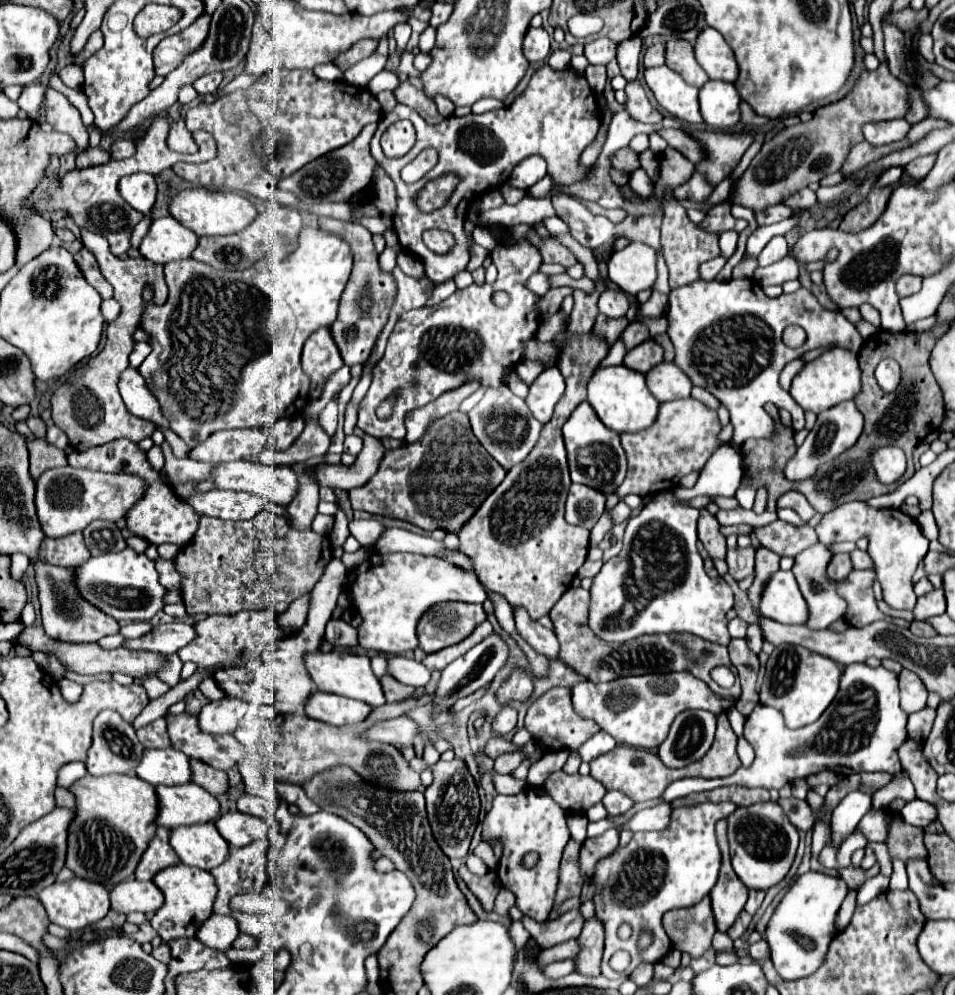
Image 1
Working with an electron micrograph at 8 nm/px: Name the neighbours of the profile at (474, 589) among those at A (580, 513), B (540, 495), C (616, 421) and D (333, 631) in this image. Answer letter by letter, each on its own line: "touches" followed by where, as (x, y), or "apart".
A: apart
B: touches (479, 580)
C: apart
D: touches (356, 636)

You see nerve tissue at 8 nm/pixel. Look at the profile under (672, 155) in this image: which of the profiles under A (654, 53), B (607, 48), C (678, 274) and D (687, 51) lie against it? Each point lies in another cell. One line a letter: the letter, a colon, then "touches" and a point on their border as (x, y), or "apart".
A: apart
B: apart
C: touches (661, 191)
D: apart

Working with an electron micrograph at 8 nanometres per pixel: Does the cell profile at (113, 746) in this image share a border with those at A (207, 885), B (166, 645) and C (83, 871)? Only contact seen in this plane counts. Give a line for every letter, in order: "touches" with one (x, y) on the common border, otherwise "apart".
A: apart
B: apart
C: touches (110, 773)

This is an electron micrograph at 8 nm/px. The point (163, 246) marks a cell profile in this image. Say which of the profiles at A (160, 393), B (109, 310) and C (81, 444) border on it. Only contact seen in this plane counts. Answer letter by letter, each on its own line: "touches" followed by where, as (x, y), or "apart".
A: touches (177, 260)
B: apart
C: touches (151, 261)

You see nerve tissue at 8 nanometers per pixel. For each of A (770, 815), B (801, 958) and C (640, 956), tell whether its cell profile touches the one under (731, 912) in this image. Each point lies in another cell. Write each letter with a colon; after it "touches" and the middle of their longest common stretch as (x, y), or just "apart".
A: touches (730, 857)
B: apart
C: touches (719, 851)

